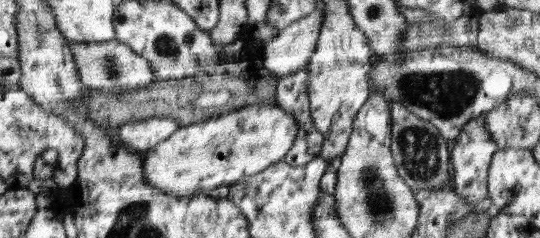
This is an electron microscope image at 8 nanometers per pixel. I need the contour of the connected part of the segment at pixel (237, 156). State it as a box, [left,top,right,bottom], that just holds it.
[144,101,299,196]

